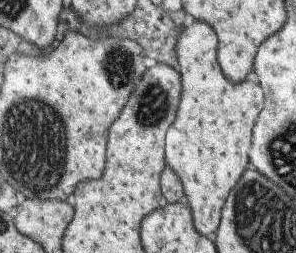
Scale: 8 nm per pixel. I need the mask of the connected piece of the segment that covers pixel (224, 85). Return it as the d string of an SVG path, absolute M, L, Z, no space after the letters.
M194 21L176 39L176 59L181 81L180 99L174 121L164 139L164 161L184 187L194 227L198 233L212 235L218 229L218 213L232 185L246 167L252 121L262 109L262 89L250 81L230 83L217 64L217 37L214 31Z

